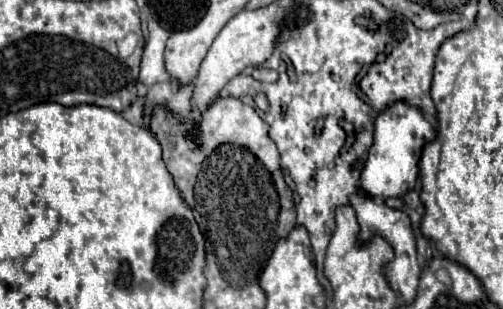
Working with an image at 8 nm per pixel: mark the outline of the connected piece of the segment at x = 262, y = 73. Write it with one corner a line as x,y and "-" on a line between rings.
255,68
253,74
251,74
255,80
261,80
261,82
275,82
279,78
279,74
275,70
269,70
269,68

